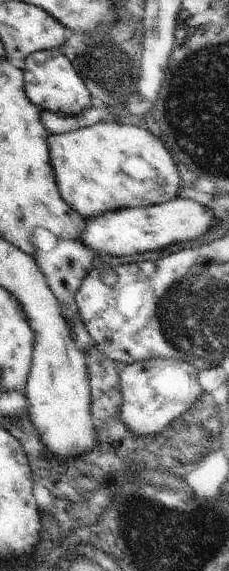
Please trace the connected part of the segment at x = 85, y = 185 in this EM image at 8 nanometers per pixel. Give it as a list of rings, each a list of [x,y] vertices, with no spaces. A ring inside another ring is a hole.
[[[99,121],[76,131],[50,135],[48,140],[61,198],[83,218],[172,201],[187,183],[181,182],[179,166],[170,150],[147,128]]]

